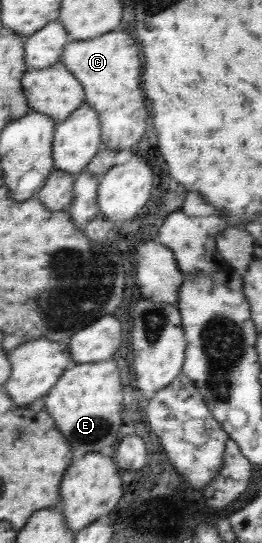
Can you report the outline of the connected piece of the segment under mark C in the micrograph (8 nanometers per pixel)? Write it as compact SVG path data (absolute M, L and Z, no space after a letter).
M119 29L93 40L71 40L64 46L60 62L81 85L85 95L84 103L97 111L101 123L101 143L115 152L131 149L135 143L139 143L145 133L149 113L141 89L139 49L131 35Z

